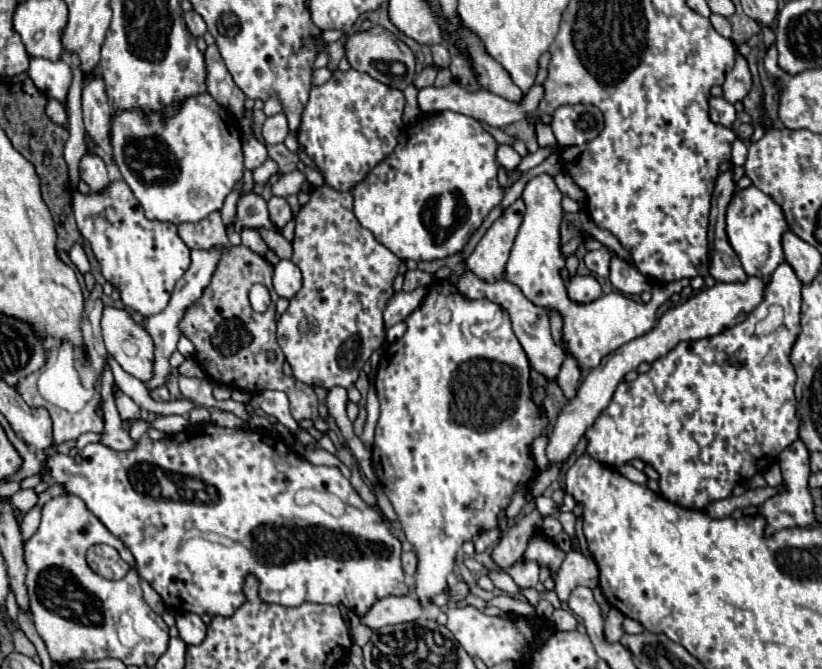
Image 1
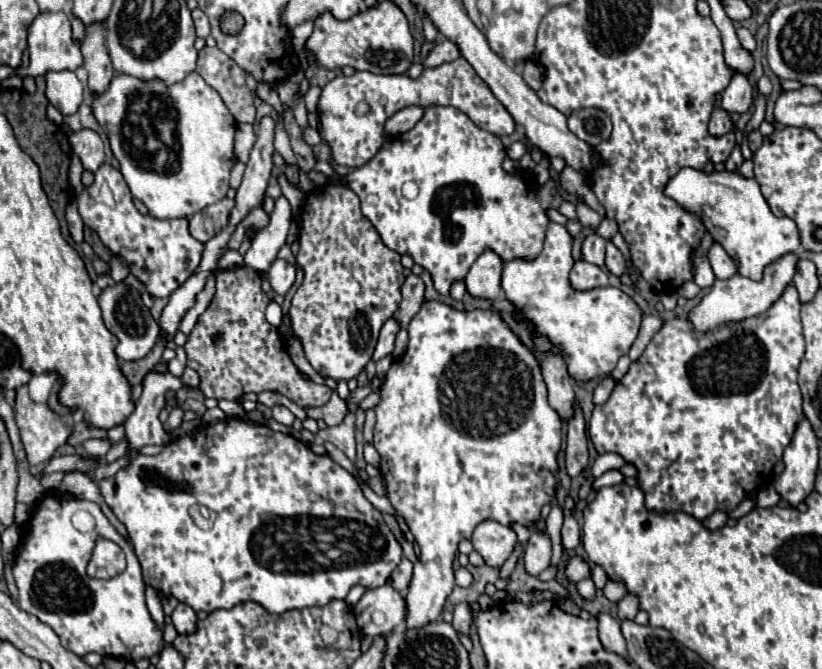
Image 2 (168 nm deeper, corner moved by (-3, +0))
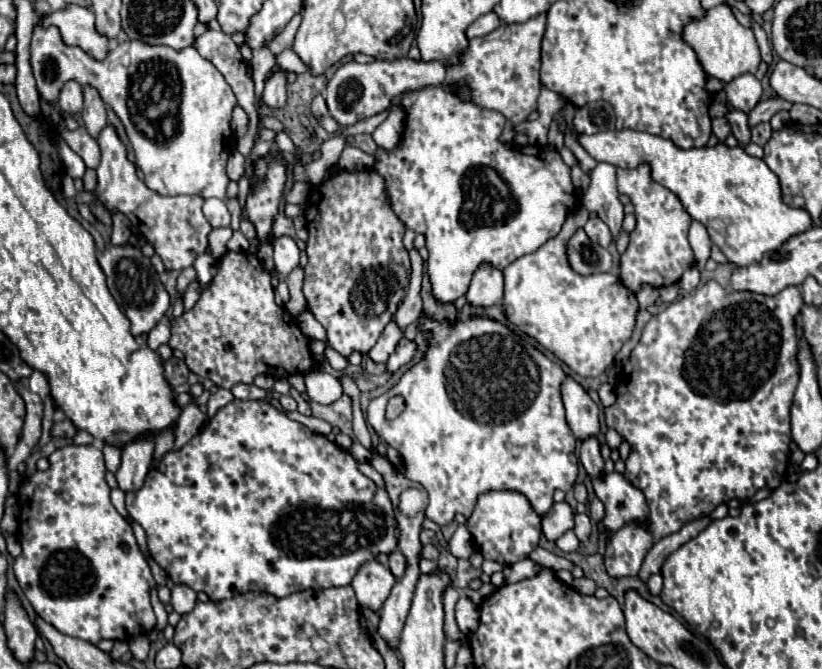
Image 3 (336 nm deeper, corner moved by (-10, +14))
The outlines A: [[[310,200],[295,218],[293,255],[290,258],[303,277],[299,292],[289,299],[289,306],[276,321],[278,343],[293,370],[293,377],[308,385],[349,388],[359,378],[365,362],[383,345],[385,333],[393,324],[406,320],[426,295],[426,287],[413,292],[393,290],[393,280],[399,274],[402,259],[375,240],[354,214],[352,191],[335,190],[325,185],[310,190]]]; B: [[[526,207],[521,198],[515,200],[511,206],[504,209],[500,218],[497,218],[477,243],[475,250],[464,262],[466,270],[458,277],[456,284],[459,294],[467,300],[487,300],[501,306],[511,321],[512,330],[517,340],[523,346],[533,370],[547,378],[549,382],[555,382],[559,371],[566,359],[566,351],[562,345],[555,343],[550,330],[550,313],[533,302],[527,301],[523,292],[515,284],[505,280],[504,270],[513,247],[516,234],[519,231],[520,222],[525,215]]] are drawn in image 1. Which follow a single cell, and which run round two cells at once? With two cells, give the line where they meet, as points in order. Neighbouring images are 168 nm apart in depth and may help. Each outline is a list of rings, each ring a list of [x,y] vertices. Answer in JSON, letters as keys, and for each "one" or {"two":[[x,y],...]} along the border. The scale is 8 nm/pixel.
{"A":{"two":[[396,293],[388,300],[382,311],[383,329],[385,331]]},"B":{"two":[[467,271],[472,272],[481,280],[487,282],[493,282],[502,277]]}}

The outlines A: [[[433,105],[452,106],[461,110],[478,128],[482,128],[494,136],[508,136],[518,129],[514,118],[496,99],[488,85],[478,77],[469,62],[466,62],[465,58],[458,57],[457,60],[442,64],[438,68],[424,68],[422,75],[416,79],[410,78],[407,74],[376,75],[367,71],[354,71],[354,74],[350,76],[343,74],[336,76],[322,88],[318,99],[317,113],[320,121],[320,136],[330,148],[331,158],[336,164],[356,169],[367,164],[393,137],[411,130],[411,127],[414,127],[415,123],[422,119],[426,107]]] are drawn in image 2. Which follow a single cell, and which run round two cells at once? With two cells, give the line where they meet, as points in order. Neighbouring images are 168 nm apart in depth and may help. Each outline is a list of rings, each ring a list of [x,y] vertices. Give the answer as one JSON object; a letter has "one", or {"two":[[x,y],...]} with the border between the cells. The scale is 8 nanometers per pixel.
{"A":{"two":[[425,107],[414,104],[396,111],[384,124],[384,129],[392,137]]}}

